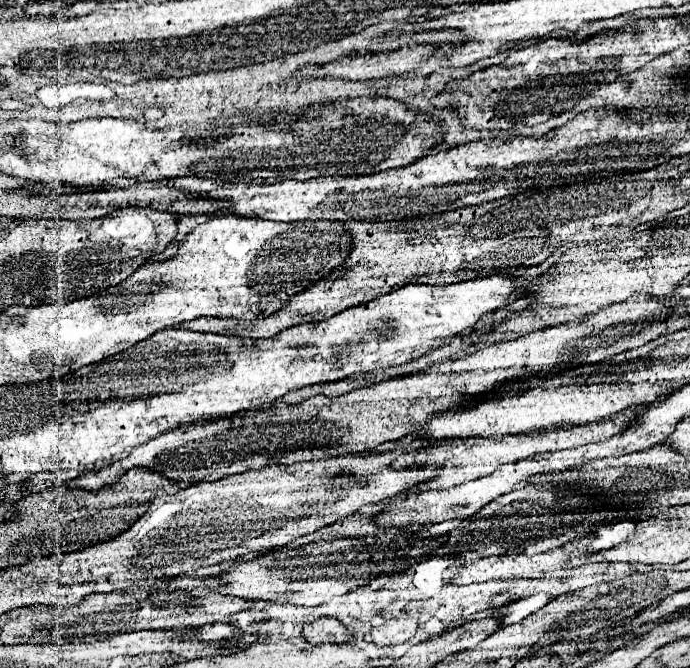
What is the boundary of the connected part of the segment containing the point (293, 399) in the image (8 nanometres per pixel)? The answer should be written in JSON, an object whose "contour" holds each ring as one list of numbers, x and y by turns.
{"contour":[[304,387,304,389,296,389,296,391,290,391,286,397,284,397,284,401,286,403,302,403,304,399,308,399,308,397,312,397,312,387]]}

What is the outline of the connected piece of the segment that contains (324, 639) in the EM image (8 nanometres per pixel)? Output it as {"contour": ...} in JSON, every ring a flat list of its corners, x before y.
{"contour":[[318,617,312,623,306,623,302,629,302,637,312,643,344,643,350,641,352,635,348,633,348,629,334,617]]}

